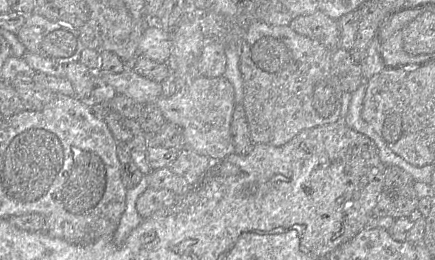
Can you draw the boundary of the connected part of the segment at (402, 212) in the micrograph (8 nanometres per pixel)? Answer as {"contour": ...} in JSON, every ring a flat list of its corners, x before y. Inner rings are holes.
{"contour":[[386,166,383,188,372,216,408,218,417,209,419,201,414,182,414,179,401,168]]}

